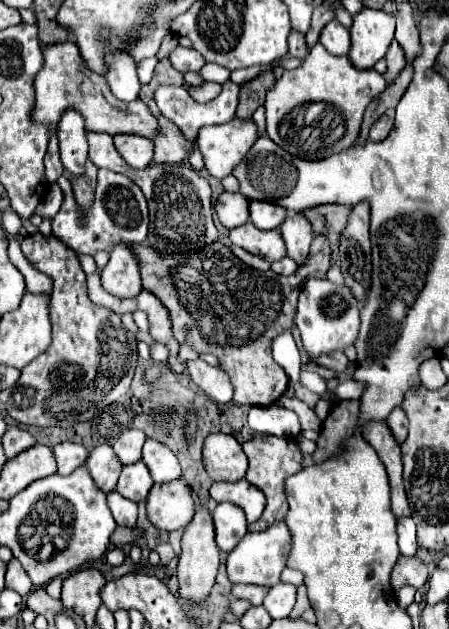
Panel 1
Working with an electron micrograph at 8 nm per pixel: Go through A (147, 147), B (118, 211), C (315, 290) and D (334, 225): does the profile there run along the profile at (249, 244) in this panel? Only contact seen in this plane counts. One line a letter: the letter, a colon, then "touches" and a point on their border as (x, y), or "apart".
A: apart
B: apart
C: apart
D: apart

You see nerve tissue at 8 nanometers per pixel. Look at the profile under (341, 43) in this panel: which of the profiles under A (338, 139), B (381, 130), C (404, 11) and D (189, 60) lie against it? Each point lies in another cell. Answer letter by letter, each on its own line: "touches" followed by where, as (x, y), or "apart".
A: touches (329, 51)
B: apart
C: apart
D: apart

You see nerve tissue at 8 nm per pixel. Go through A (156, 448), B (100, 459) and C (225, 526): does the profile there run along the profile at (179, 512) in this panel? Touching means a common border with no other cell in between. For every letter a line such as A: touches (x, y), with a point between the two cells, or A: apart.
A: touches (169, 480)
B: apart
C: apart

